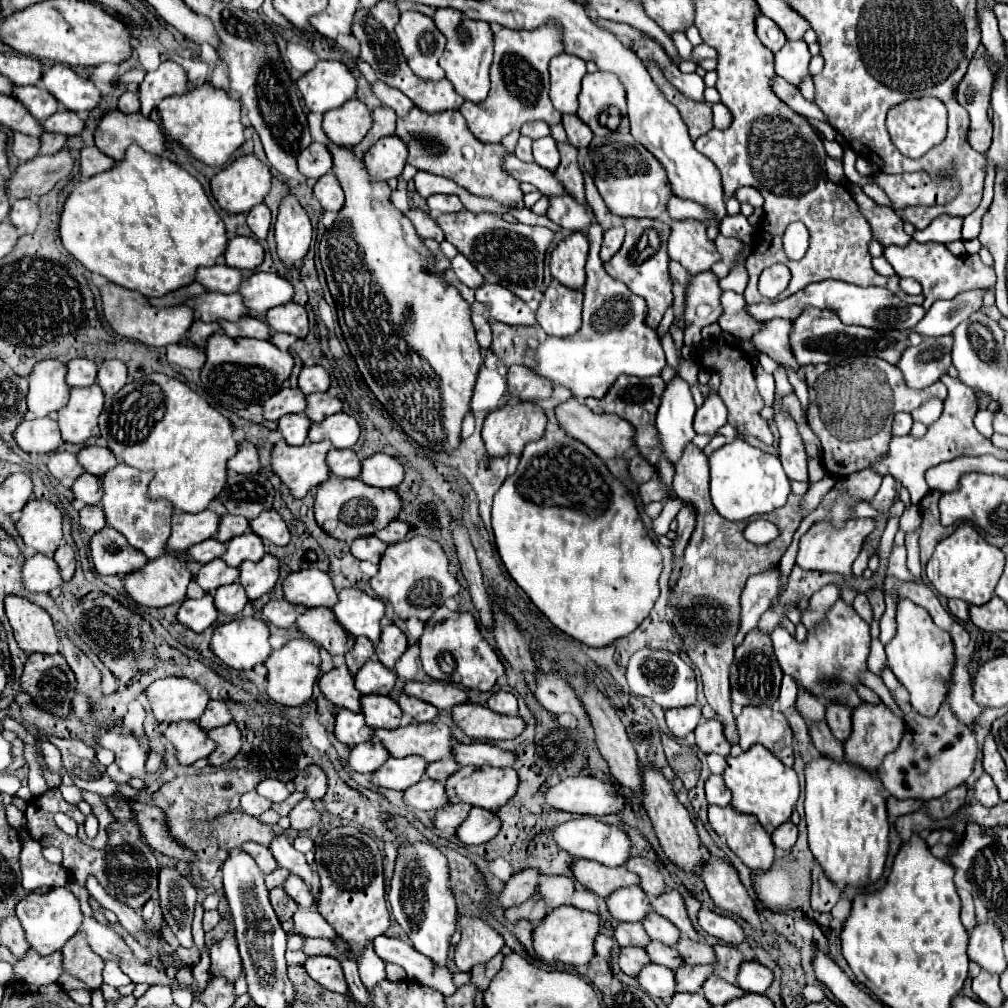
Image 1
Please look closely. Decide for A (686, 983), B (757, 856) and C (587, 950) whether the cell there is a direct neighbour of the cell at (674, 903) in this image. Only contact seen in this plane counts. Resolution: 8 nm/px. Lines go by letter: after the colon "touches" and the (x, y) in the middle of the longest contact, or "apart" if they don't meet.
A: apart
B: apart
C: apart

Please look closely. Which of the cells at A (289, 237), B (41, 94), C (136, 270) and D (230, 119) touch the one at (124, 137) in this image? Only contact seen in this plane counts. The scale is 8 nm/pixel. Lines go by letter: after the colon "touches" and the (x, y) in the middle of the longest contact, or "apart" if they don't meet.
A: apart
B: apart
C: touches (142, 148)
D: touches (164, 133)

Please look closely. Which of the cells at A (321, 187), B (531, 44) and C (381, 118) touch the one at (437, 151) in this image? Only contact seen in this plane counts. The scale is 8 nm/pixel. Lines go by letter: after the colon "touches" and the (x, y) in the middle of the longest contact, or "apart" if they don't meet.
A: apart
B: touches (472, 133)
C: touches (396, 125)

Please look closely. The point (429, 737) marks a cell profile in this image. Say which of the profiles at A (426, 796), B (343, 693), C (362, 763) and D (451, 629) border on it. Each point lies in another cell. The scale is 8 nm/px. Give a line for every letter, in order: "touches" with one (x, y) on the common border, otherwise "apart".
A: apart
B: apart
C: touches (384, 746)
D: apart

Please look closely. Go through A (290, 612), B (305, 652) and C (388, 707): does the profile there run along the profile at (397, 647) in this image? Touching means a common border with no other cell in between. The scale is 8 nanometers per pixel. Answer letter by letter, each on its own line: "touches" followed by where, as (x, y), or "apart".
A: apart
B: apart
C: apart

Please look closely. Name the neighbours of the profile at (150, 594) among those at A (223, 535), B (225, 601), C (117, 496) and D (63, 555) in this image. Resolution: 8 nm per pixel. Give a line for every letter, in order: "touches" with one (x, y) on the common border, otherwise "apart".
A: apart
B: apart
C: touches (159, 556)
D: apart

